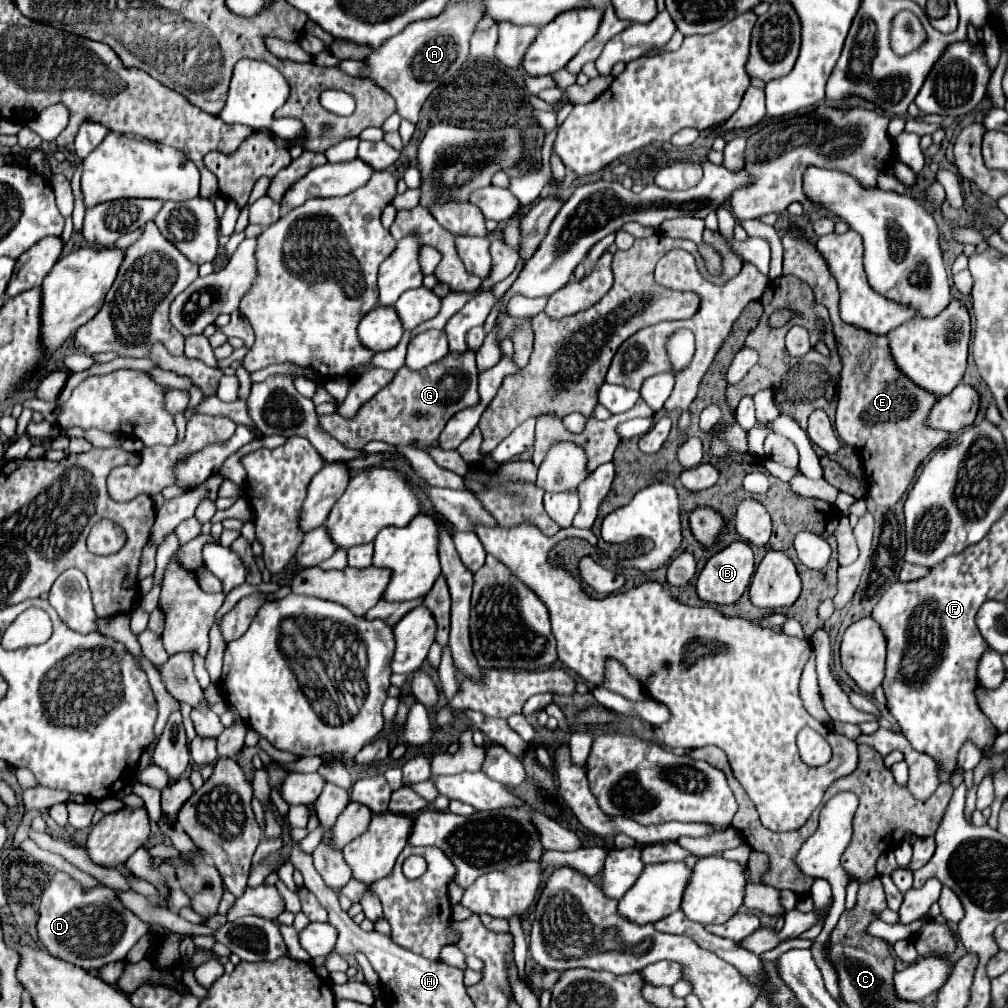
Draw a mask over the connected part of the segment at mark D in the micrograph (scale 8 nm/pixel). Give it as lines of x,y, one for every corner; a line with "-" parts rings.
59,871
41,895
37,919
37,937
41,945
53,957
69,961
85,971
95,971
107,963
121,961
147,933
149,925
125,909
117,895
107,887
85,891
75,879

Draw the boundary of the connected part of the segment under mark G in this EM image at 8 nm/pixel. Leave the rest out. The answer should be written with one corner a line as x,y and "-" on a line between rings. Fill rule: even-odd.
471,349
457,355
447,355
443,361
423,369
423,373
411,373
407,367
401,367
391,385
381,389
363,409
359,409
355,419
343,419
333,413
319,417
319,423
331,437
351,449
361,449
369,441
385,441
401,447
439,447
439,435
453,413
479,401
477,377
475,353

